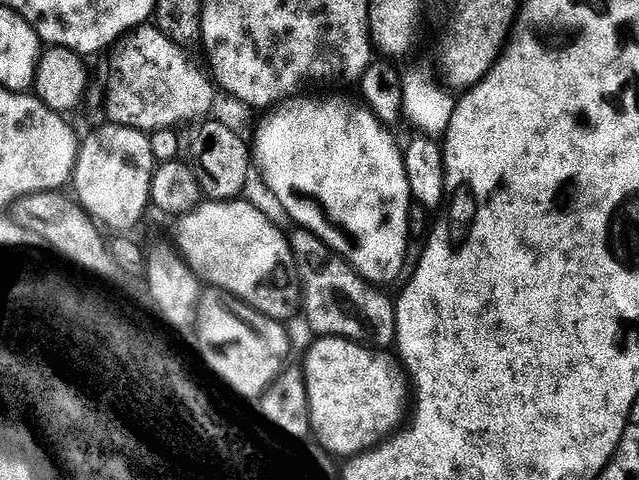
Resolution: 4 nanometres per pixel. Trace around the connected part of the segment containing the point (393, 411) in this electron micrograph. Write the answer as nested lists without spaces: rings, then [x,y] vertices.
[[[324,336],[313,342],[315,344],[311,348],[305,349],[304,369],[311,426],[322,448],[327,453],[335,452],[338,456],[353,458],[383,443],[403,423],[402,415],[408,412],[408,376],[401,363],[393,355],[390,357],[389,351],[375,350],[354,340],[341,340],[339,336]]]

